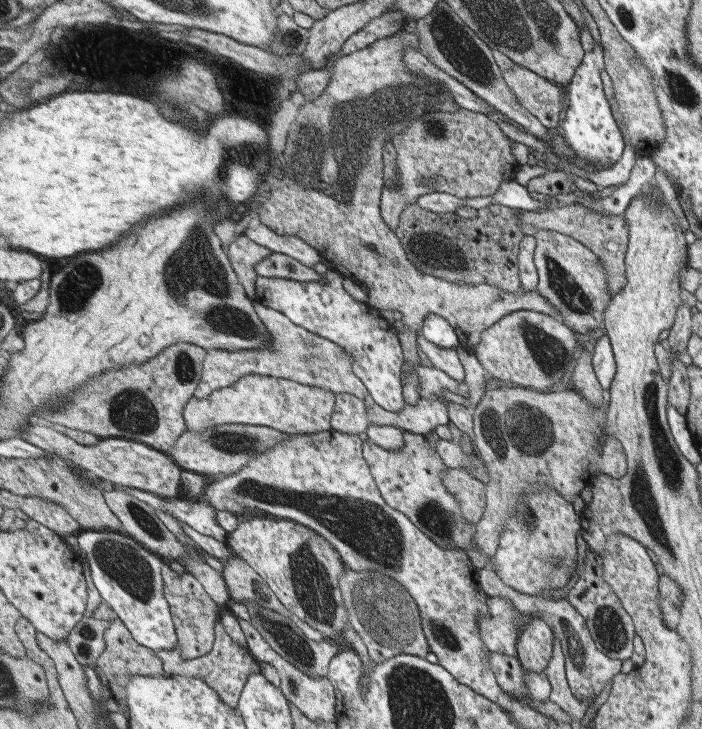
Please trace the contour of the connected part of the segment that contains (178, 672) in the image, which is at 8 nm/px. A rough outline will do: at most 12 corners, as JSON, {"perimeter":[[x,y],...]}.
{"perimeter":[[221,619],[216,650],[182,656],[158,650],[172,676],[203,678],[238,710],[262,662],[236,642]]}

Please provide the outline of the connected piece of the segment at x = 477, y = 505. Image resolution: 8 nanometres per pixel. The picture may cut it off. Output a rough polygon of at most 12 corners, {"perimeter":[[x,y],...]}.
{"perimeter":[[462,467],[444,470],[447,491],[463,518],[480,522],[485,485]]}

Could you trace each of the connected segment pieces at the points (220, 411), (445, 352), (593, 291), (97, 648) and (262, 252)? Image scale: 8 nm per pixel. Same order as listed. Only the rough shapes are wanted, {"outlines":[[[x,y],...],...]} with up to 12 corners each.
{"outlines":[[[250,374],[194,397],[189,430],[331,429],[335,393]],[[419,334],[420,350],[431,366],[461,382],[465,370],[456,348],[436,346]],[[533,230],[537,290],[572,330],[603,327],[607,270],[578,239]],[[84,617],[68,638],[78,660],[96,665],[110,620]],[[246,234],[228,249],[250,298],[257,300],[257,264],[274,250]]]}

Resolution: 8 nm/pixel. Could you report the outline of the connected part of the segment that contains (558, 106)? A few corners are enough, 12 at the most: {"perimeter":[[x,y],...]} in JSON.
{"perimeter":[[515,65],[506,81],[548,128],[567,113],[565,85]]}

